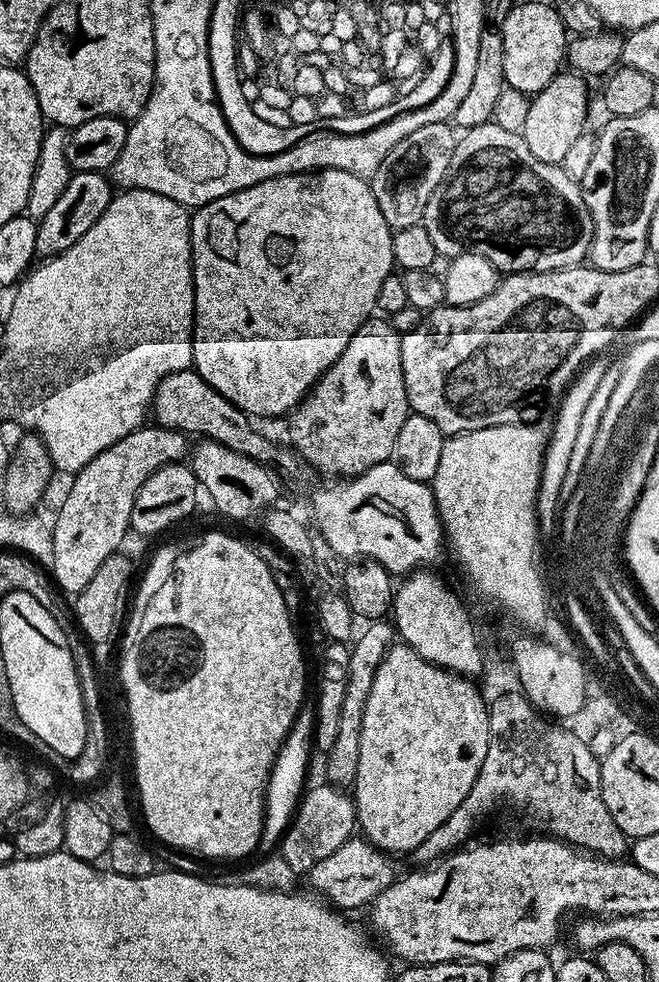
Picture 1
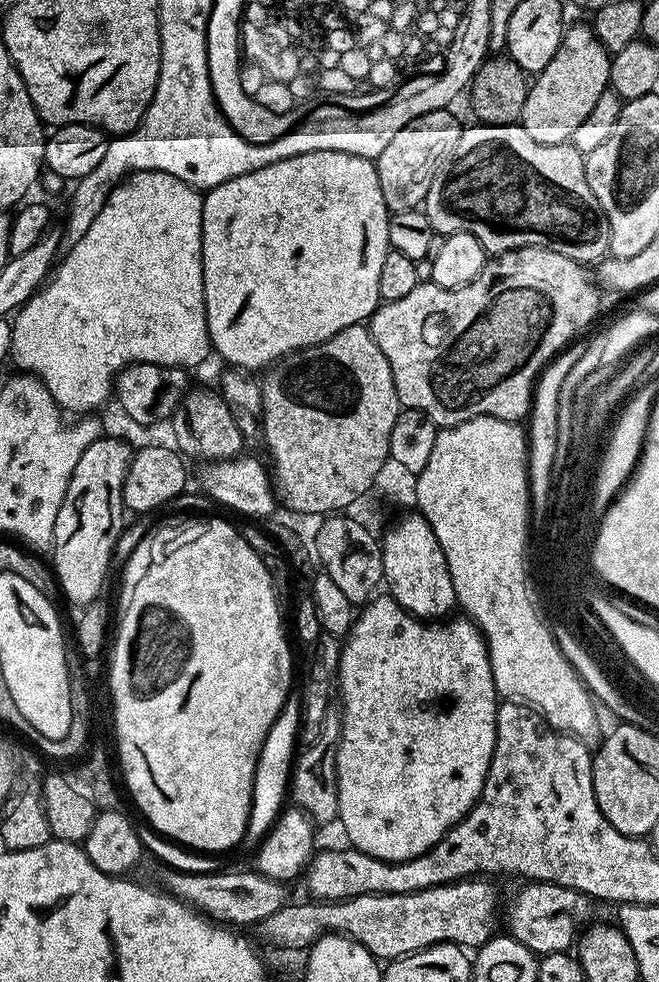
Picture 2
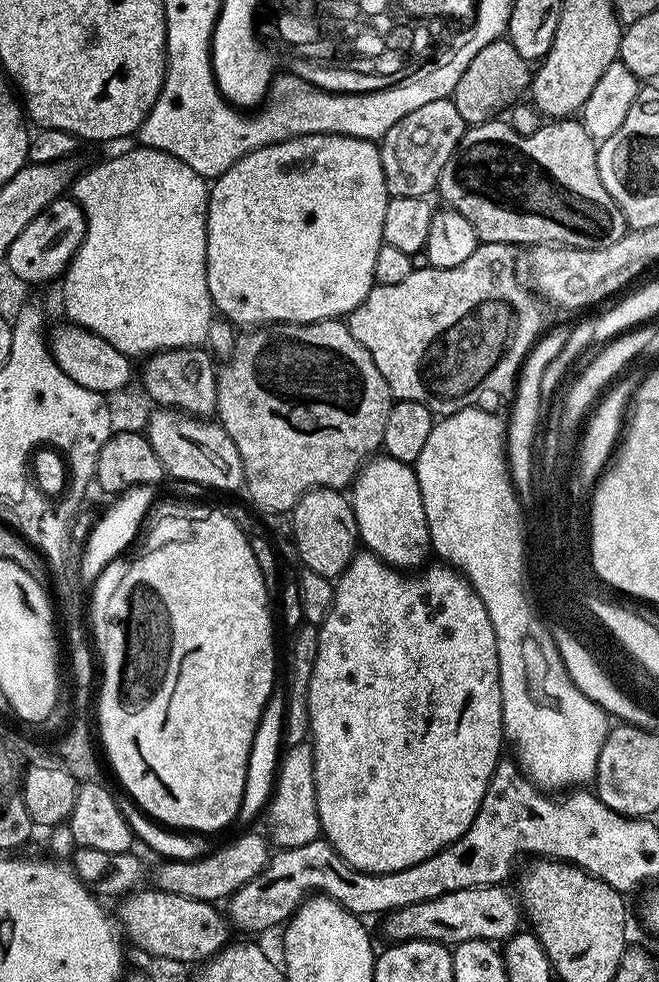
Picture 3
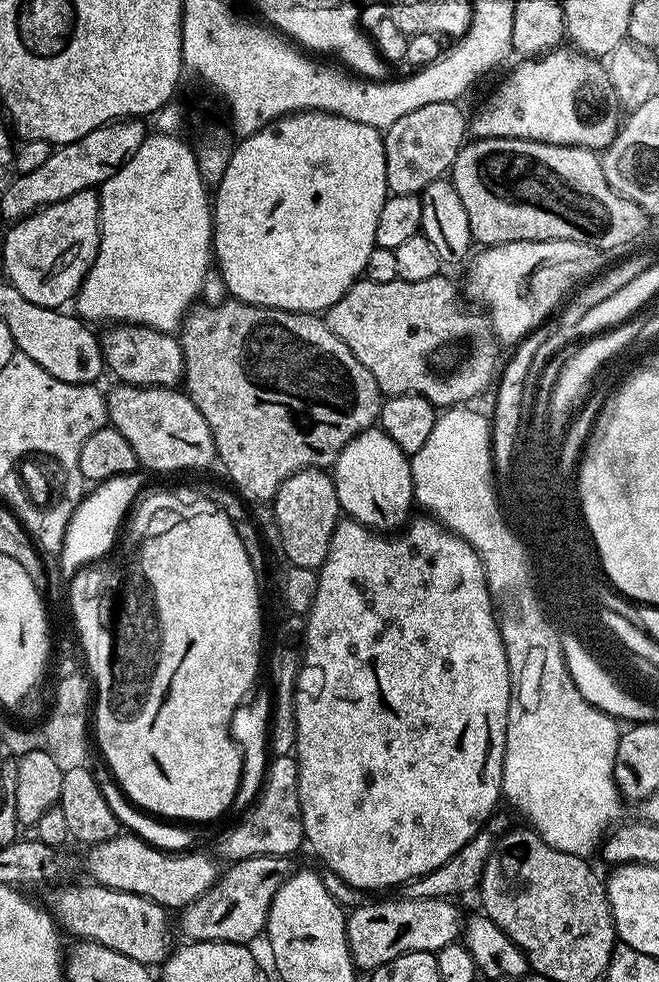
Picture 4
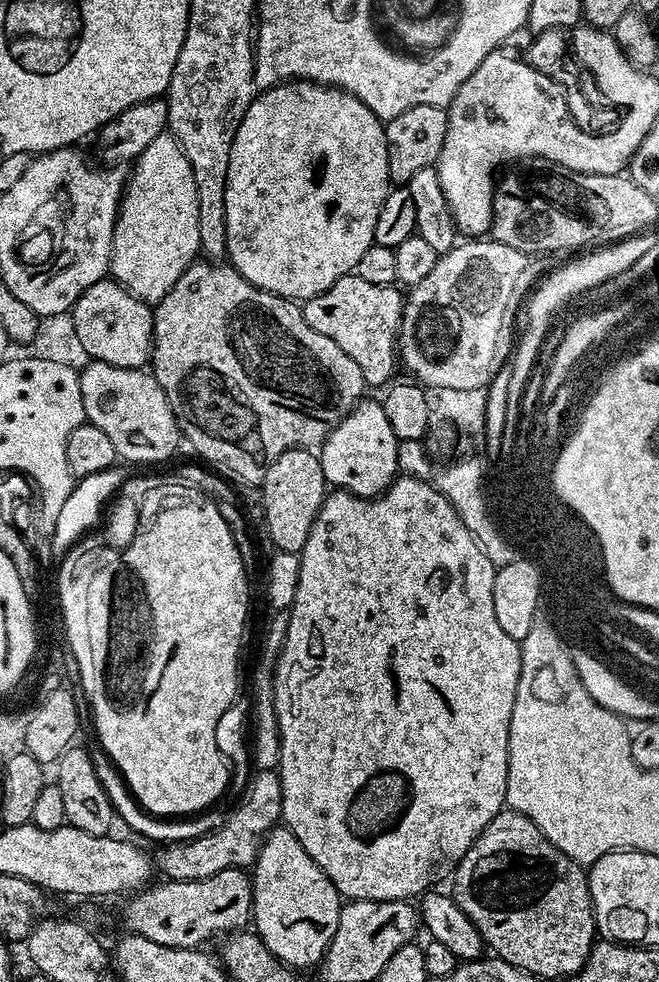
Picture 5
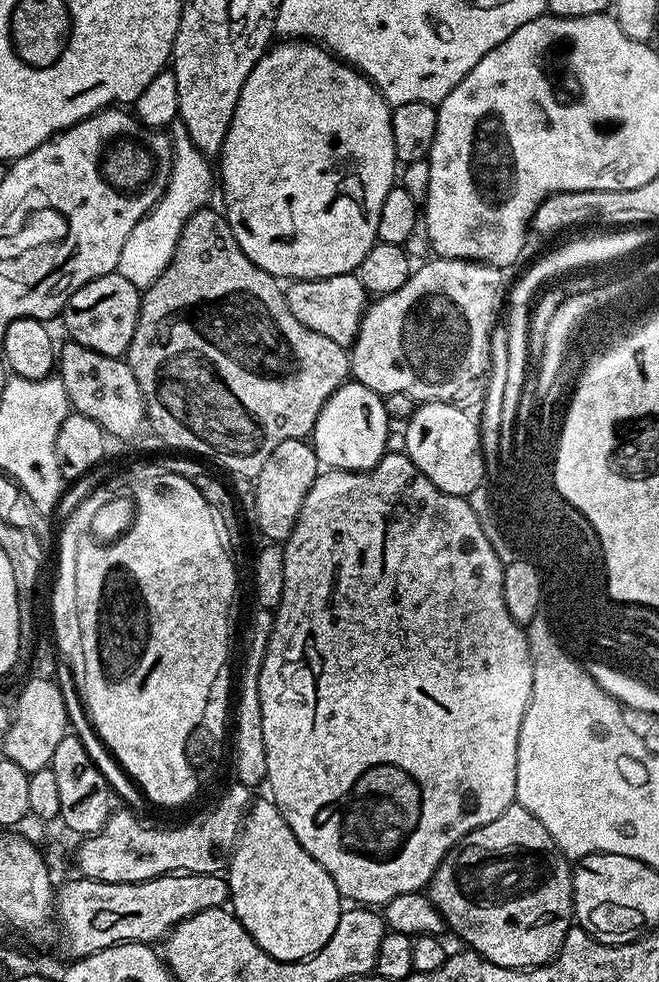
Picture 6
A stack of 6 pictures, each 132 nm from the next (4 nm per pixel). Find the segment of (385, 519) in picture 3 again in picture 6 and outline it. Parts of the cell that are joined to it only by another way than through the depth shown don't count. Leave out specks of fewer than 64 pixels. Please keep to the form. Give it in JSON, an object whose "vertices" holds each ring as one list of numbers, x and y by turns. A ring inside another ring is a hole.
{"vertices":[[346,382,322,406,310,437,316,459,325,469,363,472,388,452,388,415,384,397,355,382]]}

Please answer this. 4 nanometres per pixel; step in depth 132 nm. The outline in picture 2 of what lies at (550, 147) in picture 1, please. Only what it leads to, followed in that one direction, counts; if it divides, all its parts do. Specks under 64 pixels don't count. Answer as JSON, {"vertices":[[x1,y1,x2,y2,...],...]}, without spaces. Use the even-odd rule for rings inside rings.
{"vertices":[[587,23,576,24,567,29,560,43,560,49,546,62,546,66,531,81,522,107,519,125,543,144,566,144,582,122,586,121,598,98,609,91,612,56,604,49,602,42]]}

